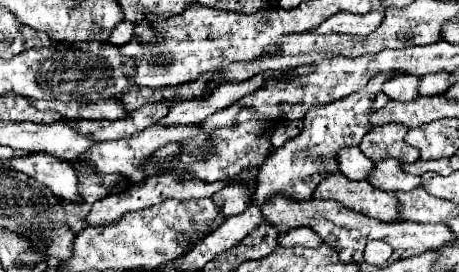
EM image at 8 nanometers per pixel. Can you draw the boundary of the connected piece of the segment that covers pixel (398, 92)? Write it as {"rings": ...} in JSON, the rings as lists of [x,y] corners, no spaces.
{"rings":[[[395,75],[389,79],[387,85],[383,85],[383,93],[393,101],[411,101],[419,97],[417,83],[419,77],[415,75]]]}

